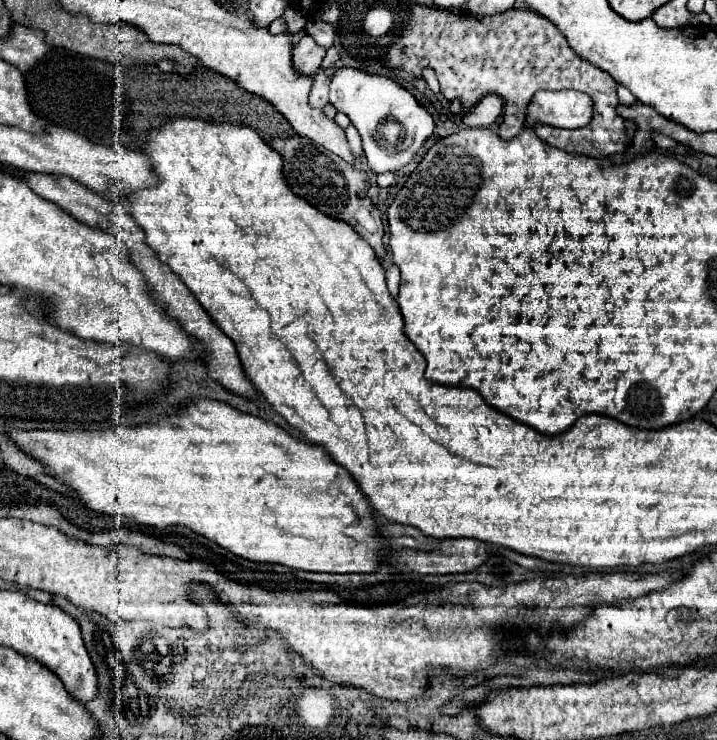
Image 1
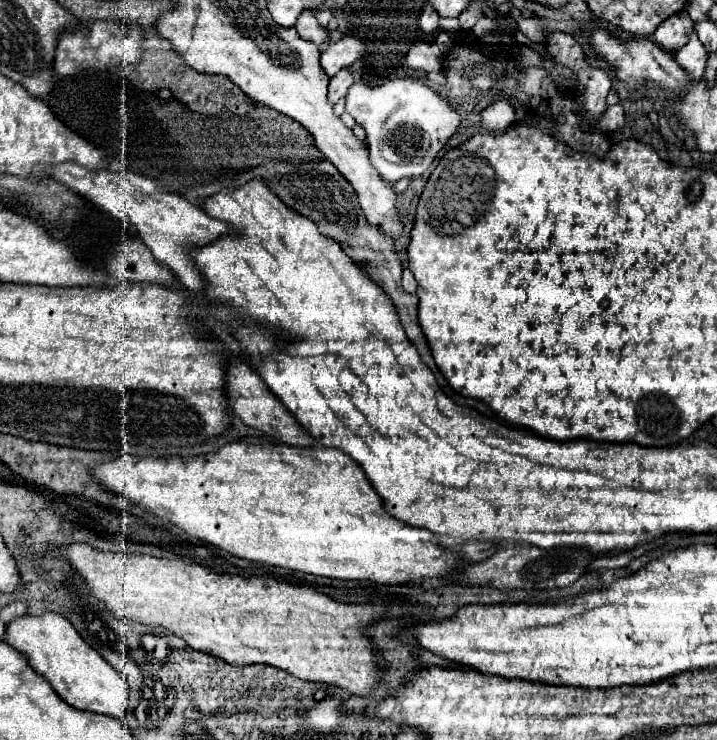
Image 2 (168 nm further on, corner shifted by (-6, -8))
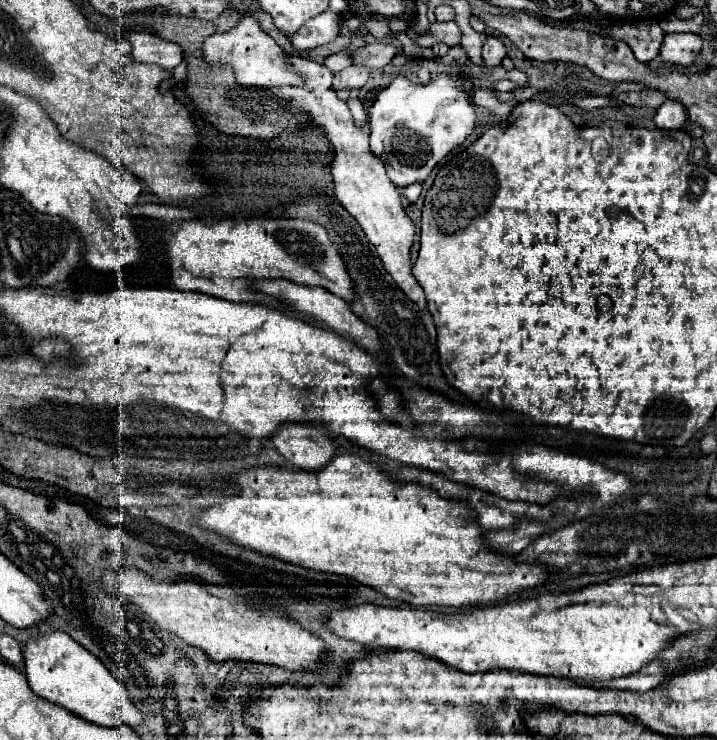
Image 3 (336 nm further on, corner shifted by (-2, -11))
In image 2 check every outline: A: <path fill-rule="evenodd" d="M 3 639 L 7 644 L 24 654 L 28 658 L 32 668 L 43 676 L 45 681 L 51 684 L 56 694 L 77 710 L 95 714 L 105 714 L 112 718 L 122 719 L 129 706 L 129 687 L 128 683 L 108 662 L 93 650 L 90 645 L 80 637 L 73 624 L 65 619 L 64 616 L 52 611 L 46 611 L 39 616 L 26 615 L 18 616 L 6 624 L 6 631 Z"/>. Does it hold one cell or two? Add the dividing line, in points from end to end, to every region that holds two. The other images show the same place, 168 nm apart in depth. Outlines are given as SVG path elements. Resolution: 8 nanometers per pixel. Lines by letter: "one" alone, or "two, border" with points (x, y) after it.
A: one

